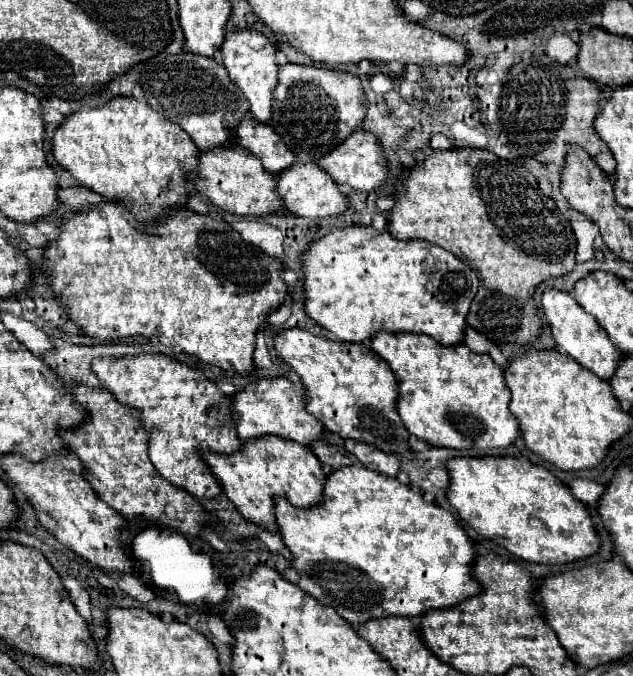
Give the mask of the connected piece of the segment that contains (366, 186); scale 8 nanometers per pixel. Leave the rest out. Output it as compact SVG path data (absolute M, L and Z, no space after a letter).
M354 131L346 141L338 147L316 159L318 167L326 171L338 185L346 185L348 189L356 191L372 191L384 185L386 181L386 155L378 145L378 139L366 131Z

